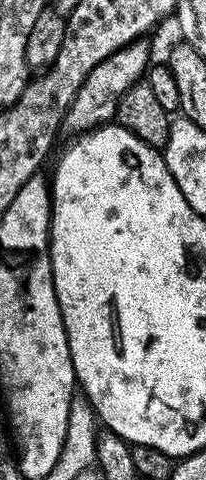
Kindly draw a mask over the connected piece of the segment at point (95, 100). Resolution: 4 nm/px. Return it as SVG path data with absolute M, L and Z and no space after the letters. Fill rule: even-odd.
M138 40L127 44L122 50L103 60L103 64L95 64L95 68L91 68L91 76L83 80L83 88L79 88L72 108L65 114L63 126L66 131L70 130L73 136L80 136L116 119L119 100L123 100L127 88L146 77L151 65L147 43L148 41Z

